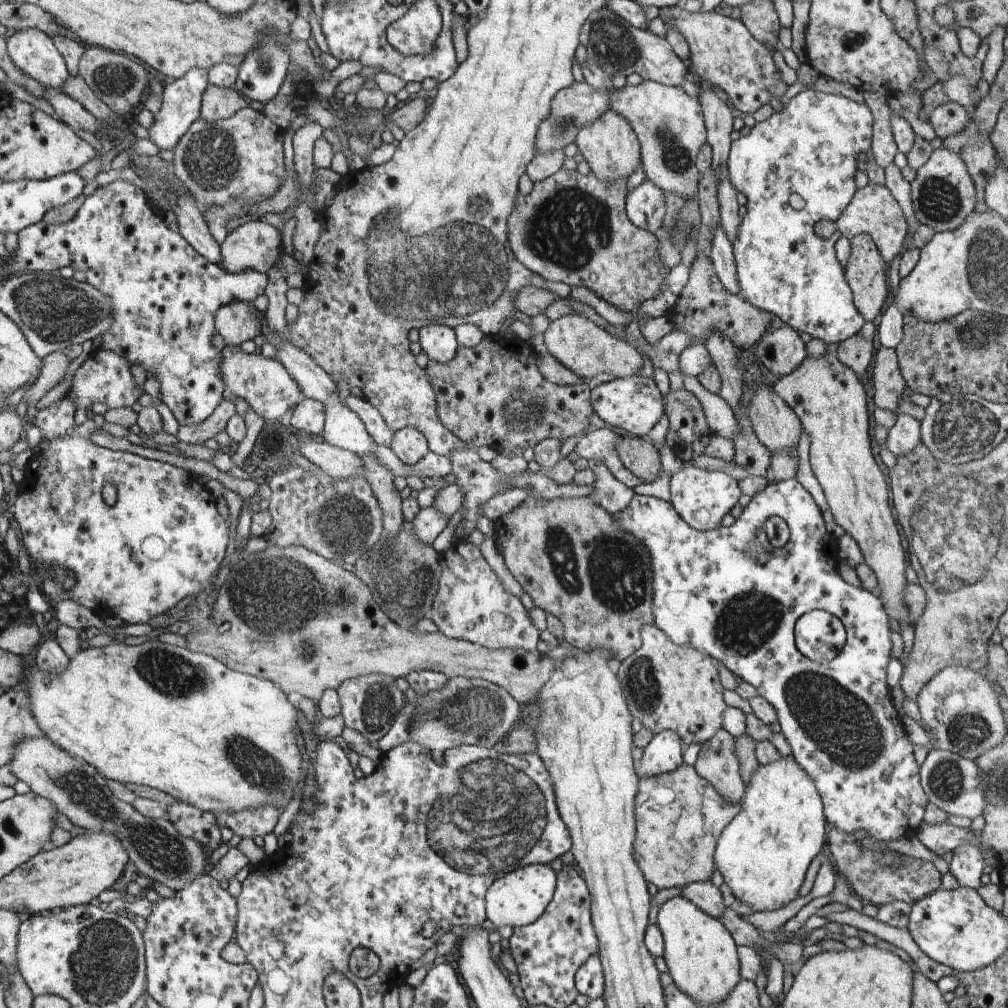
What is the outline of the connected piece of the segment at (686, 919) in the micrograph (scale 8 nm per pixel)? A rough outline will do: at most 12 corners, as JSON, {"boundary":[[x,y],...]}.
{"boundary":[[678,895],[660,906],[663,958],[697,1003],[742,980],[724,924]]}

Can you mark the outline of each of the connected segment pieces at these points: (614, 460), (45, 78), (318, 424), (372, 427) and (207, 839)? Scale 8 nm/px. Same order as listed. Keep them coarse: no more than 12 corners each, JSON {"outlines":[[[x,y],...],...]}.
{"outlines":[[[610,428],[582,434],[573,451],[601,461],[628,488],[643,482],[620,462]],[[45,31],[10,32],[12,62],[37,85],[62,89],[65,57]],[[303,398],[289,423],[300,432],[320,437],[324,404]],[[366,398],[344,404],[358,414],[376,444],[390,447],[395,432]],[[185,802],[166,807],[182,835],[208,855],[224,843],[216,816]]]}

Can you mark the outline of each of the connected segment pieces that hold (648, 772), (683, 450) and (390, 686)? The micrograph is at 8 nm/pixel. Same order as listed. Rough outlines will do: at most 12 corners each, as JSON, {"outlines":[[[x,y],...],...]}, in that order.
{"outlines":[[[673,730],[653,735],[638,762],[642,778],[683,763],[684,743]],[[668,392],[664,442],[684,465],[704,456],[712,435],[702,404]],[[368,674],[337,688],[345,726],[376,745],[404,706],[396,679]]]}

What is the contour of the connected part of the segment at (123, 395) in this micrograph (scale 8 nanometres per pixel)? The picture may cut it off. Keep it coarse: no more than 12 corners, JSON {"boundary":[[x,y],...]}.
{"boundary":[[94,349],[66,397],[77,408],[130,408],[146,391],[130,360]]}

